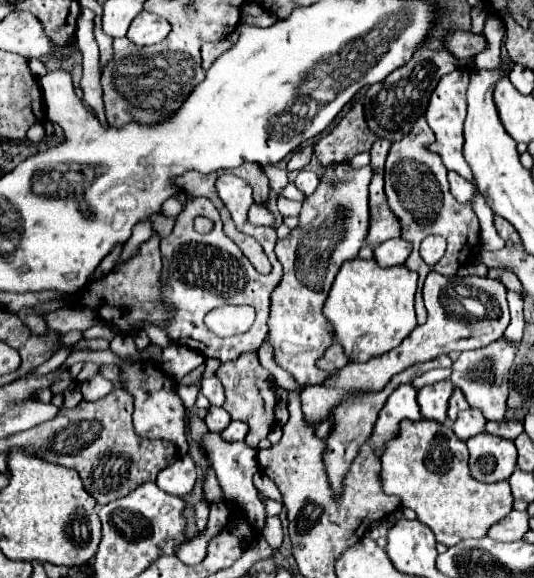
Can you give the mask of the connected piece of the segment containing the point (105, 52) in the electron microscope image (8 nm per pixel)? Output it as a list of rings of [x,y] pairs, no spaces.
[[[101,16],[94,18],[93,35],[95,35],[95,41],[97,41],[99,51],[101,51],[101,63],[99,65],[101,65],[101,69],[105,69],[113,57],[113,39],[103,33]]]

